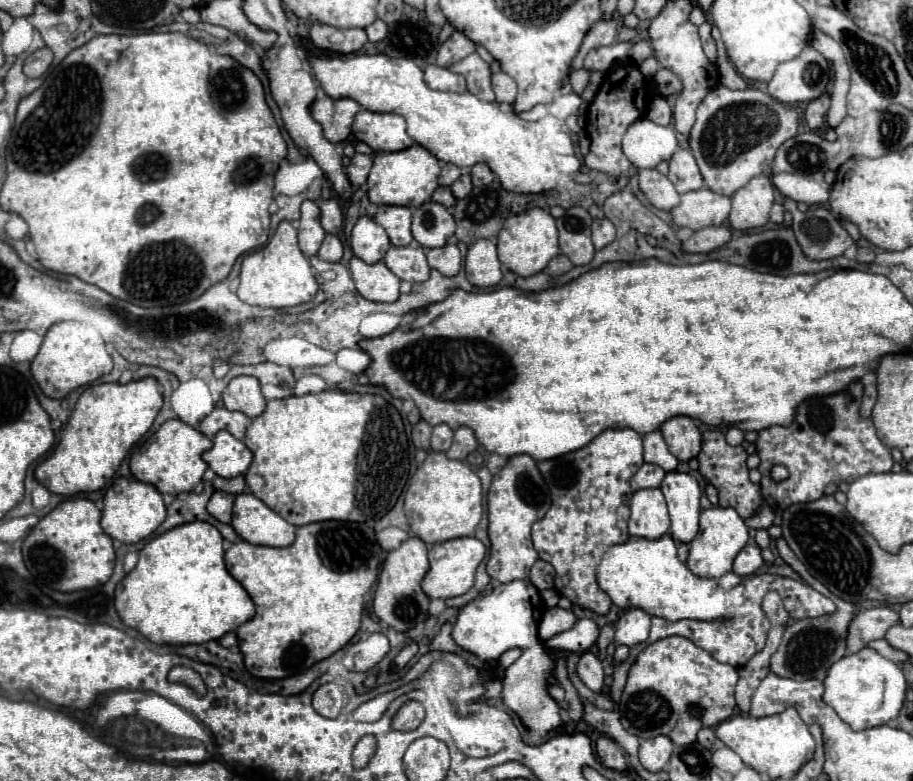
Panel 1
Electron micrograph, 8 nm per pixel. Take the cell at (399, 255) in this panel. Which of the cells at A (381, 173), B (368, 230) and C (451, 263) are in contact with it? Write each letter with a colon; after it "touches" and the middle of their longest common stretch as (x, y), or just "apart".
A: apart
B: touches (385, 252)
C: touches (426, 259)

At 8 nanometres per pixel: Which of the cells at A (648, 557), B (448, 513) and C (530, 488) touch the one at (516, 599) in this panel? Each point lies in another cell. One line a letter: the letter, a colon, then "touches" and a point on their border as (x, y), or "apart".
A: apart
B: apart
C: touches (513, 580)

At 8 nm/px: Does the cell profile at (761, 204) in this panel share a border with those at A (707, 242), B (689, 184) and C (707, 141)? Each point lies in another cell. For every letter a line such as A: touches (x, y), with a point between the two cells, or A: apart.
A: touches (730, 228)
B: apart
C: touches (749, 181)

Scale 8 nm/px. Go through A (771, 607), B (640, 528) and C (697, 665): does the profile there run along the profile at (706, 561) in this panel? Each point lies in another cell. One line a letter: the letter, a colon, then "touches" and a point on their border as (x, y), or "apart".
A: apart
B: apart
C: apart

